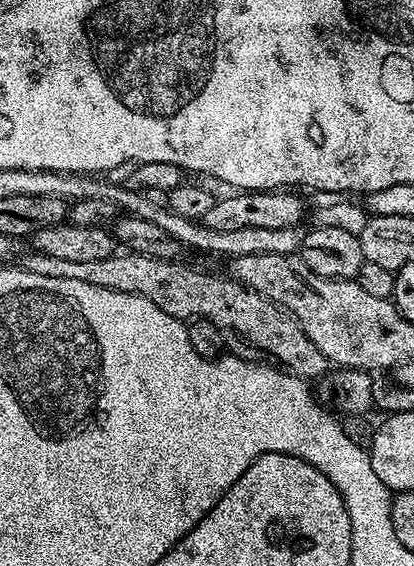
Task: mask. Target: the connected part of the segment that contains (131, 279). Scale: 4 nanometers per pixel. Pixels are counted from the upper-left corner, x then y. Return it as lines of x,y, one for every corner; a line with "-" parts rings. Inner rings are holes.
35,251
29,254
23,257
20,265
32,275
48,275
48,279
80,279
80,283
140,295
152,299
160,311
168,311
168,315
183,323
190,323
193,317
203,317
208,324
214,325
233,356
257,361
261,355
277,368
303,379
315,379
328,369
326,356
308,335
304,335
286,310
273,305
256,291
245,289
229,276
217,277
214,273
201,273
198,269
178,265
177,260
165,261
129,251
116,251
108,259
92,259
92,263
52,259
50,255

